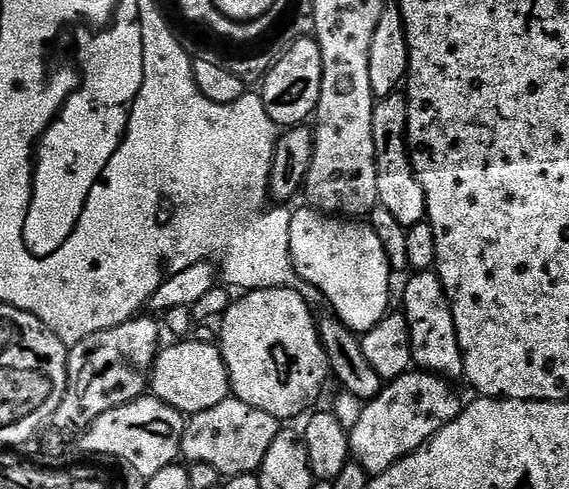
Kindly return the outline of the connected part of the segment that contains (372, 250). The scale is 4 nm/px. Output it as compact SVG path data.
M300 205L300 208L295 208L291 212L288 239L293 269L297 271L306 285L312 285L321 291L323 300L328 305L330 303L332 307L331 312L346 327L361 335L383 320L391 308L392 270L387 252L384 251L384 245L367 222L337 218L331 214L321 213L310 206Z

